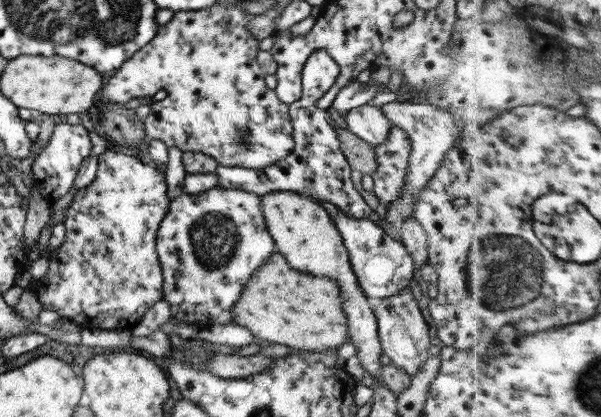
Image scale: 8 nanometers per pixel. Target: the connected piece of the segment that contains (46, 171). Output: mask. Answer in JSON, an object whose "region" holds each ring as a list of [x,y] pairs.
{"region":[[[57,122],[47,144],[35,155],[30,165],[32,188],[37,188],[39,196],[49,206],[73,187],[73,181],[81,161],[87,158],[91,152],[91,140],[87,133],[86,128],[79,123],[70,125],[65,122]]]}

